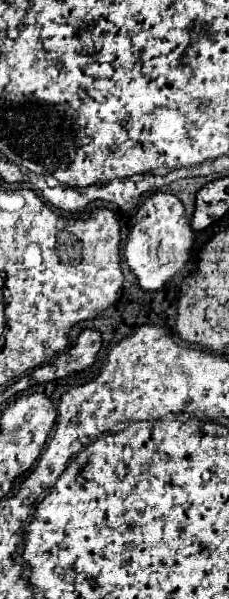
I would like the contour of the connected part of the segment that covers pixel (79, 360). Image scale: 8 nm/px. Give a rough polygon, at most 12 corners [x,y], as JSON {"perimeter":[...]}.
{"perimeter":[[84,330],[72,348],[34,370],[40,382],[78,374],[96,362],[100,332]]}

